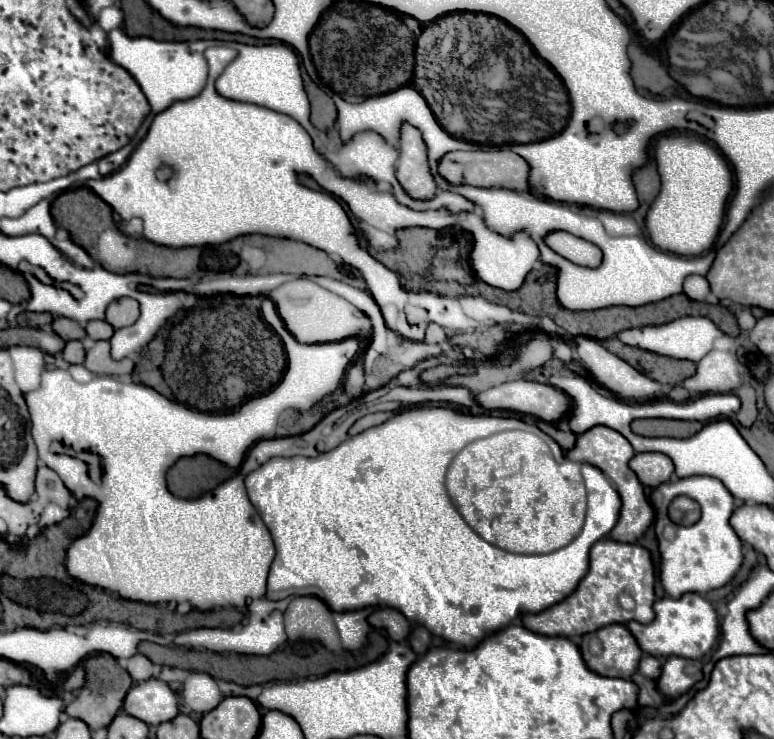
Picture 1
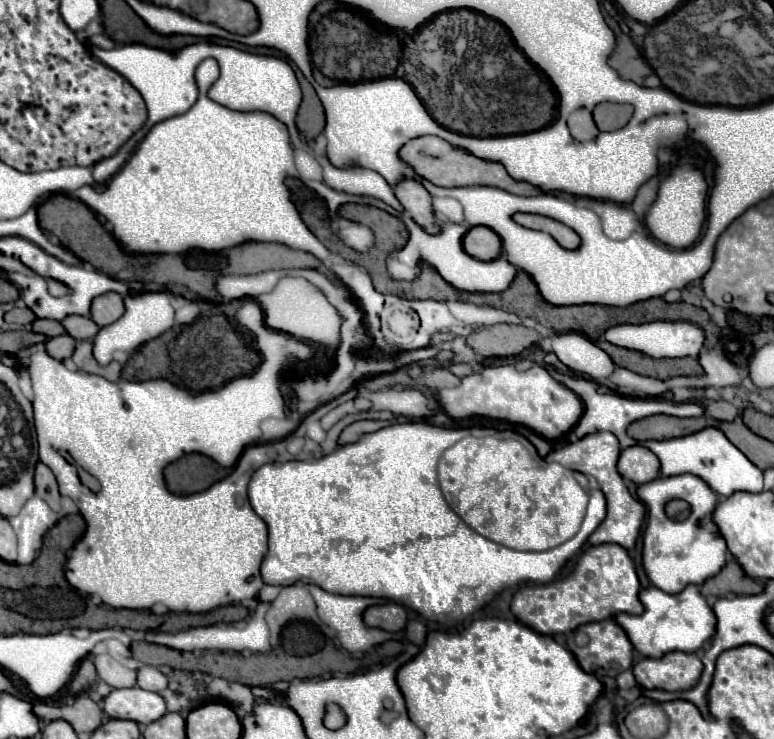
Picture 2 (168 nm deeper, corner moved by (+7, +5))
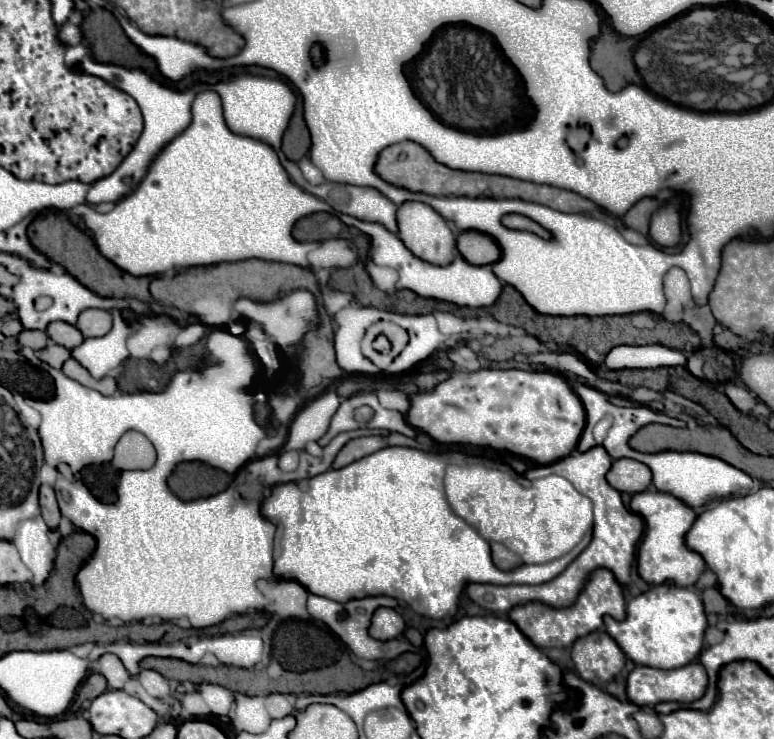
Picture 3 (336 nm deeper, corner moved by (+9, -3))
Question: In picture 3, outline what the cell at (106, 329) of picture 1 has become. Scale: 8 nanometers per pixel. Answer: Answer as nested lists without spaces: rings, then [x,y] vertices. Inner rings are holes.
[[[63,321],[49,323],[47,335],[49,335],[57,345],[63,345],[63,347],[67,347],[67,349],[75,349],[75,347],[79,347],[79,345],[85,341],[83,333],[81,333],[77,327],[73,327],[73,325],[69,325],[69,323],[63,323]]]

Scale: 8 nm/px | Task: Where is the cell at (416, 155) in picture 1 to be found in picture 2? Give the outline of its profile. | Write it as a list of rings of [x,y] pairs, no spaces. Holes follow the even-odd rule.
[[[403,179],[395,187],[395,195],[401,201],[401,205],[405,207],[405,211],[411,215],[411,219],[419,227],[425,227],[425,231],[429,231],[429,235],[437,235],[437,231],[441,231],[441,223],[435,219],[435,213],[433,213],[431,195],[429,195],[429,191],[425,191],[425,187],[421,187],[421,183]]]

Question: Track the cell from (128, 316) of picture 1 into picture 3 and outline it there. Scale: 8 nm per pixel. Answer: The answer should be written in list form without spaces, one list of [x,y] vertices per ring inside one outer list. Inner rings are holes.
[[[87,309],[79,315],[77,329],[85,337],[103,337],[113,327],[113,317],[105,309]]]

